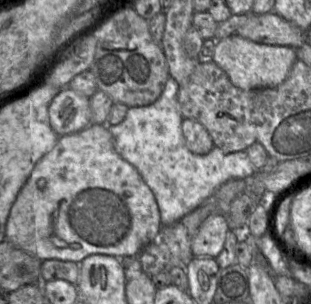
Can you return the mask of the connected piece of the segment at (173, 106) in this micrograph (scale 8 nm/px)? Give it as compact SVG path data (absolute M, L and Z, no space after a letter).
M169 77L157 101L148 106L131 107L120 124L108 125L117 153L136 168L153 192L160 211L161 227L169 226L192 212L211 197L224 182L230 179L244 179L257 171L246 151L225 153L214 146L209 153L198 155L187 148L181 127L184 118L178 102L179 87L178 82Z

